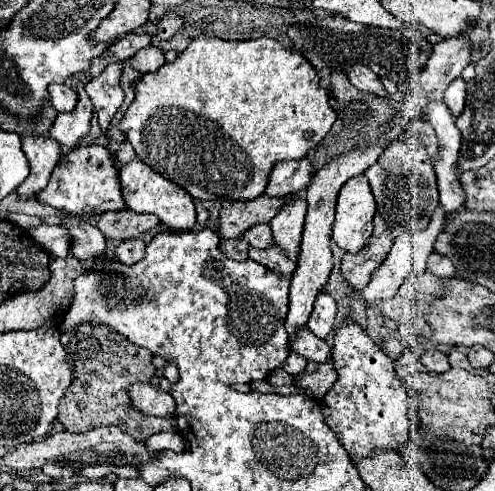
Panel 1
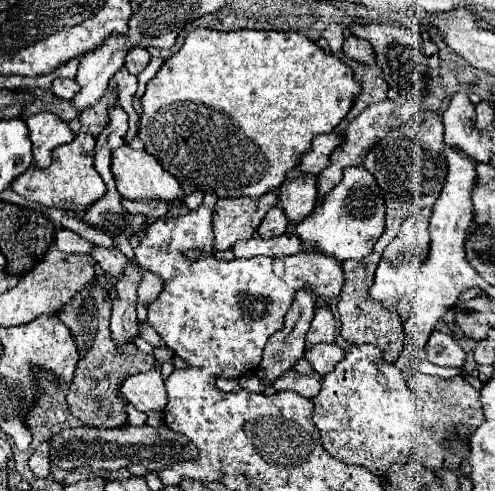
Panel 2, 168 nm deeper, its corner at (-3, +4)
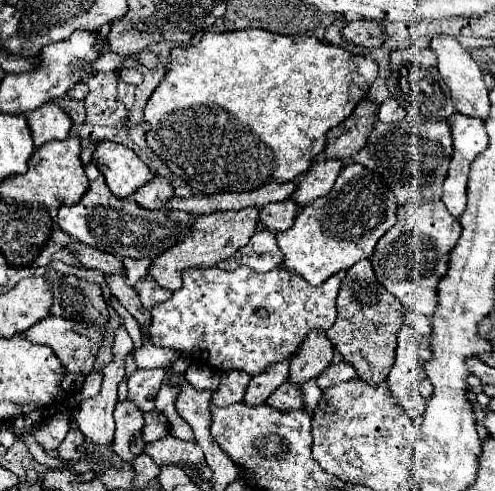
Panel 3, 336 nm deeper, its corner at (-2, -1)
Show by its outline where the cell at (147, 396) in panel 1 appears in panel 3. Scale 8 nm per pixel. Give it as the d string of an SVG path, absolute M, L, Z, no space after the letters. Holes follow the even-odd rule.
M149 369L149 371L135 371L127 379L127 399L133 401L141 411L153 411L155 409L155 397L159 393L159 387L163 383L165 369Z

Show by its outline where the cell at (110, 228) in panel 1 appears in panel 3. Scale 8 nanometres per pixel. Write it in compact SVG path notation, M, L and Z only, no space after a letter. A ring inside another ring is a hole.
M163 177L151 179L147 185L143 185L141 189L137 189L133 193L133 201L137 205L141 205L143 209L149 209L149 211L163 209L163 205L167 205L167 201L171 197L173 197L173 187Z

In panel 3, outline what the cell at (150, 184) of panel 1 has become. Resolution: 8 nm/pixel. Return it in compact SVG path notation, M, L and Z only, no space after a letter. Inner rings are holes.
M99 141L93 161L103 173L107 187L119 199L125 199L143 187L155 173L125 145L113 141Z

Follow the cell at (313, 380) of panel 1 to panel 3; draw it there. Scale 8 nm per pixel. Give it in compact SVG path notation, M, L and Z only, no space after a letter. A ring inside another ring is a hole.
M285 381L281 387L277 387L271 397L267 399L267 405L281 409L281 411L291 411L291 409L305 409L305 401L303 401L303 393L299 385L291 385L289 381Z

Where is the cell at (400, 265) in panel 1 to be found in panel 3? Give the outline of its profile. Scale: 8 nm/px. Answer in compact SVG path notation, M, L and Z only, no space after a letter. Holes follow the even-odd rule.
M441 201L425 205L407 203L397 209L397 223L381 237L371 257L379 283L401 301L405 311L403 325L413 328L419 343L423 337L431 338L431 318L437 305L435 287L437 281L447 273L449 253L455 247L459 233L459 221L451 217Z

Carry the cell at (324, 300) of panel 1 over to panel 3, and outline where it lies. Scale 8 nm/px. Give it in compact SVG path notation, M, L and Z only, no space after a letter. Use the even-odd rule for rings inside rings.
M311 331L307 341L303 341L303 349L291 359L291 383L305 383L311 377L317 377L333 359L331 341L327 341L325 333Z

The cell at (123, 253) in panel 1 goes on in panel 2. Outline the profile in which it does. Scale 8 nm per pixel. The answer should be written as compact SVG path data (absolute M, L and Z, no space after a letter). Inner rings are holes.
M130 262L124 280L116 282L116 300L112 304L112 340L116 346L122 348L124 344L132 342L138 336L138 320L136 320L136 288L140 282L138 264Z

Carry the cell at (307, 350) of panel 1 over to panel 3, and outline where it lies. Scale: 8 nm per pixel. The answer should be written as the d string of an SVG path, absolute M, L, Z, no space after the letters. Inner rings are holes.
M341 361L341 363L331 363L319 377L317 377L317 383L321 389L327 389L339 381L349 381L357 377L355 369L351 369L351 365L347 365L347 361Z

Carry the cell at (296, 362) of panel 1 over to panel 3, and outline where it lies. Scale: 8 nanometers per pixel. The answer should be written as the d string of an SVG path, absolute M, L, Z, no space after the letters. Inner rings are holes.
M315 379L315 381L305 381L305 383L301 385L301 389L303 389L303 399L305 399L305 403L307 403L307 407L305 407L305 409L311 413L311 411L315 409L317 401L321 399L323 391L319 389L319 385L317 385L317 379Z

